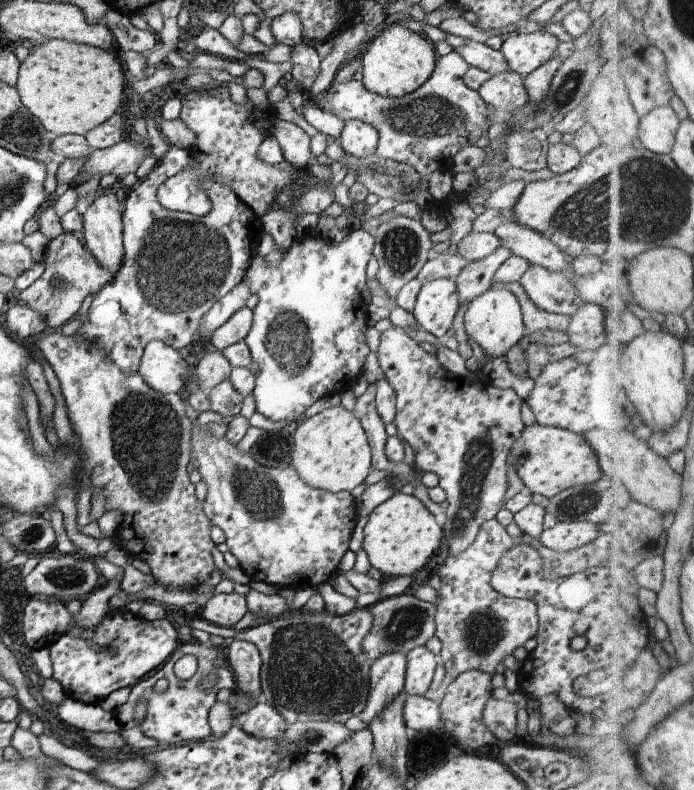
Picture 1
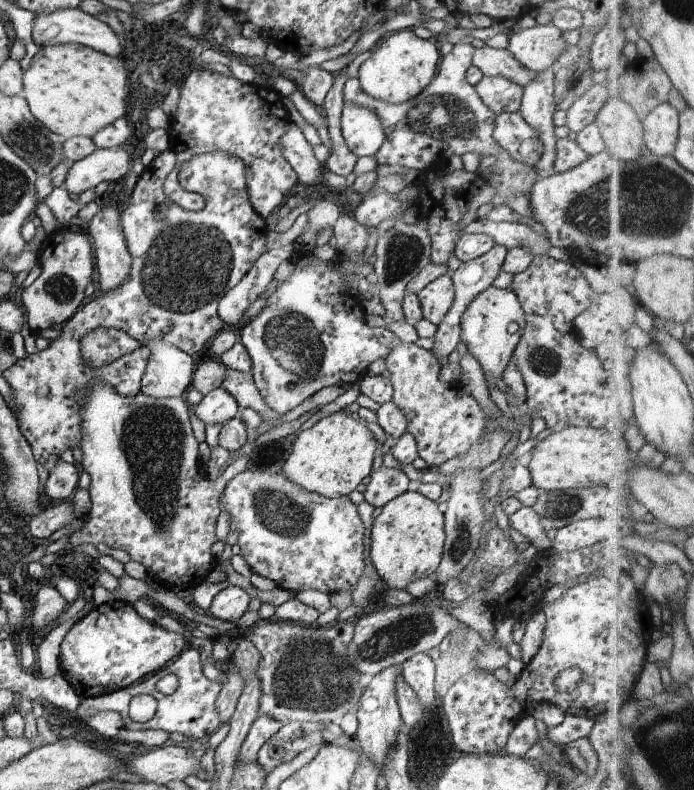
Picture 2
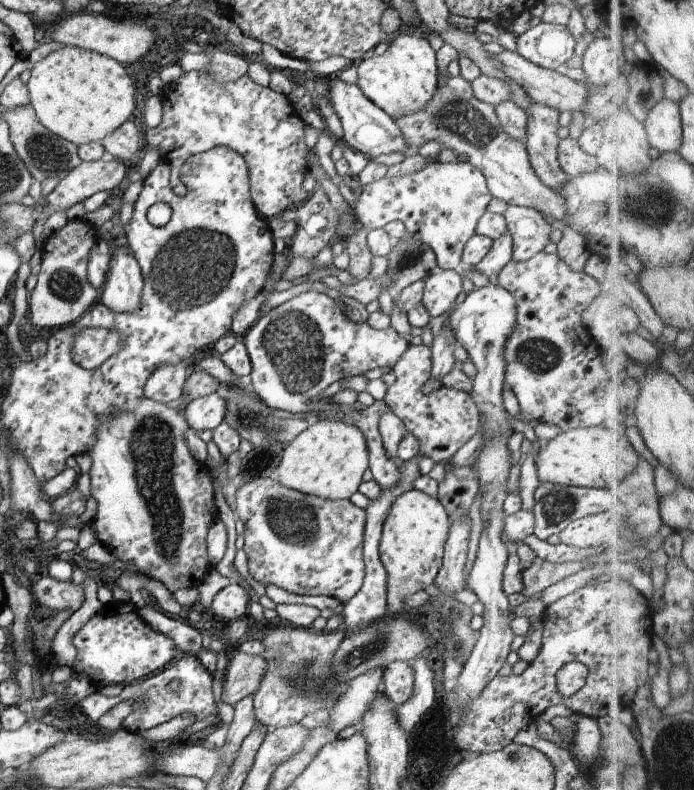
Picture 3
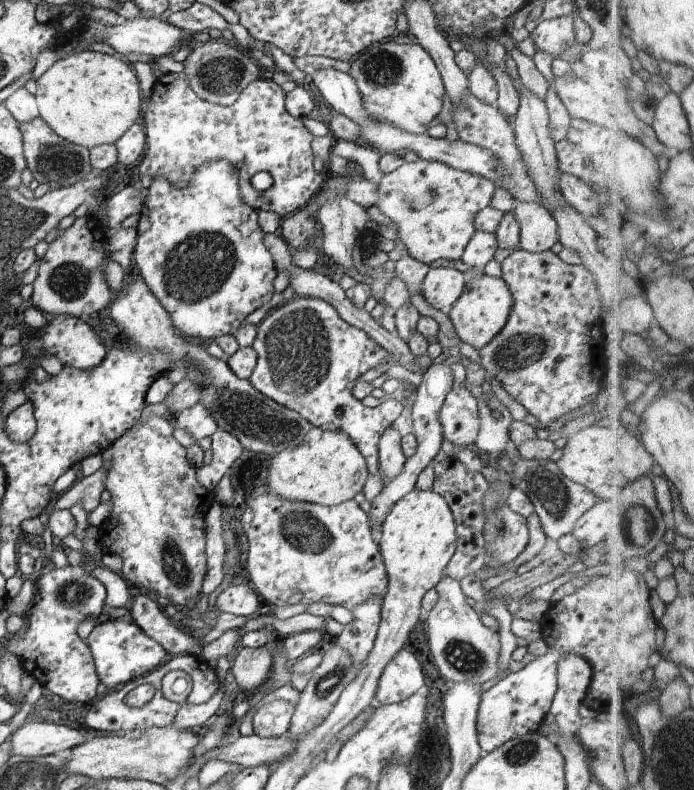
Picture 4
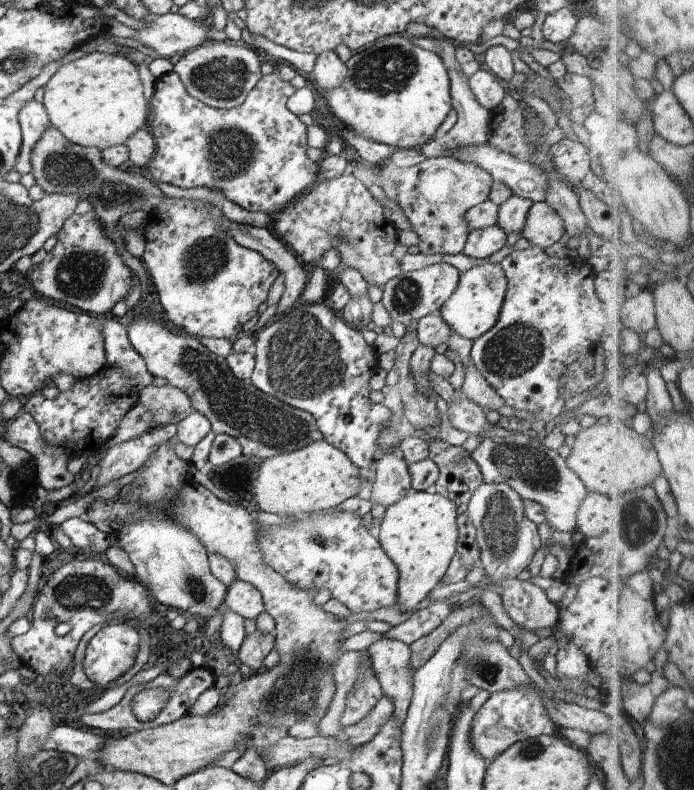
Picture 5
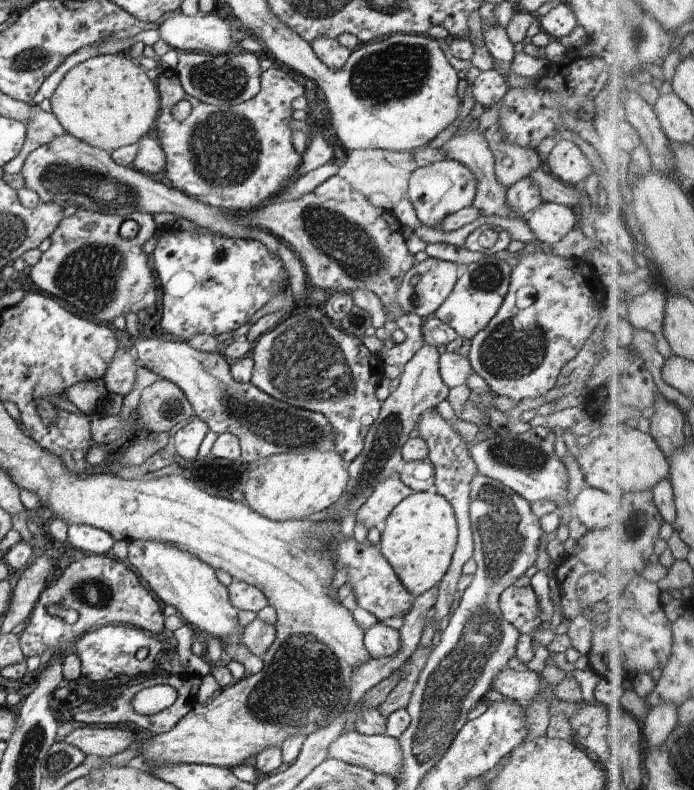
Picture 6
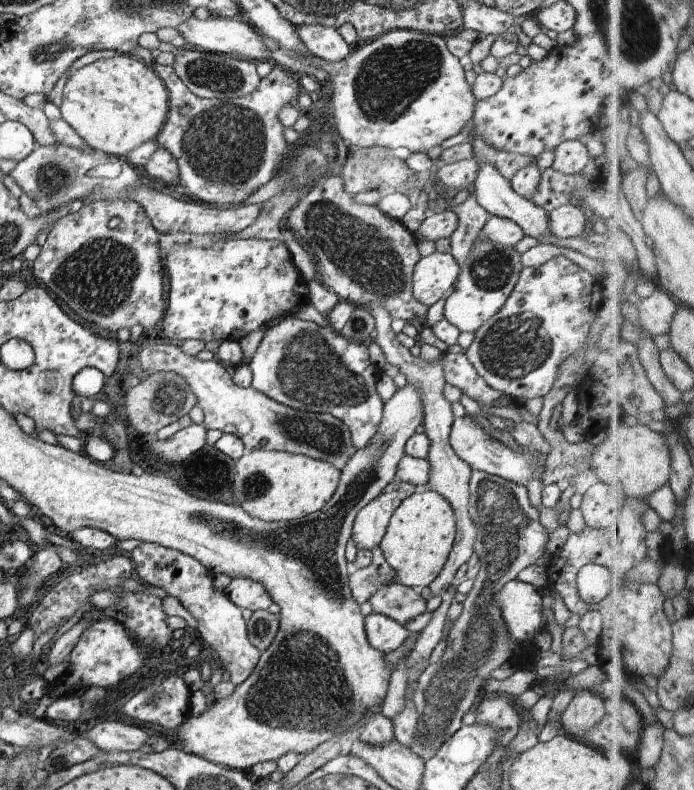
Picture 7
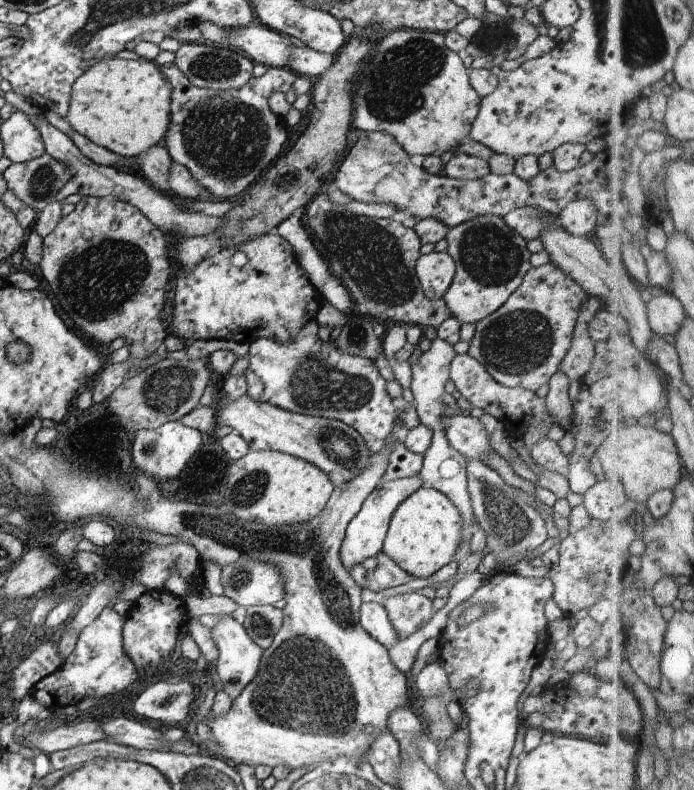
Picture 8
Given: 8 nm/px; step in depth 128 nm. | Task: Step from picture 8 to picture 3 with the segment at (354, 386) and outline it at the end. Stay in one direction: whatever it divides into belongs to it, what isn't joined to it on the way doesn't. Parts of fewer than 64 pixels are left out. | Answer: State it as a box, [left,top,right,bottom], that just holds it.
[242,291,410,489]

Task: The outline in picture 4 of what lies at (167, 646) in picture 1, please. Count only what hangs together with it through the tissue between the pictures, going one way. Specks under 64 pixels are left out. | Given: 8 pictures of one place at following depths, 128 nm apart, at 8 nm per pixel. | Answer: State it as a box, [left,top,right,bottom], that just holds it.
[84,618,166,690]

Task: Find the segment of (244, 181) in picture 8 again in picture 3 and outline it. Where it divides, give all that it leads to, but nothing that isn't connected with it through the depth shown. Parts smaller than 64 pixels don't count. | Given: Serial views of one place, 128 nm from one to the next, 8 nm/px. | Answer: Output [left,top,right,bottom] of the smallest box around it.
[146,71,309,217]

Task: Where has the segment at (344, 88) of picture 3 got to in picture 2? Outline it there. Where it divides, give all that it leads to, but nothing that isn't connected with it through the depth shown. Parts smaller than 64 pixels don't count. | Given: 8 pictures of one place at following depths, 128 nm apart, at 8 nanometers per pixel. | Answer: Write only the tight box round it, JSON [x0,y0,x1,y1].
[341,104,385,157]

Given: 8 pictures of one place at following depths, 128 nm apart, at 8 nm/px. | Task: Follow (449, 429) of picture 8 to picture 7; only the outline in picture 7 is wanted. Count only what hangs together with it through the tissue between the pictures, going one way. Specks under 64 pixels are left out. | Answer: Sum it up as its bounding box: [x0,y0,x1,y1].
[449,416,547,485]

